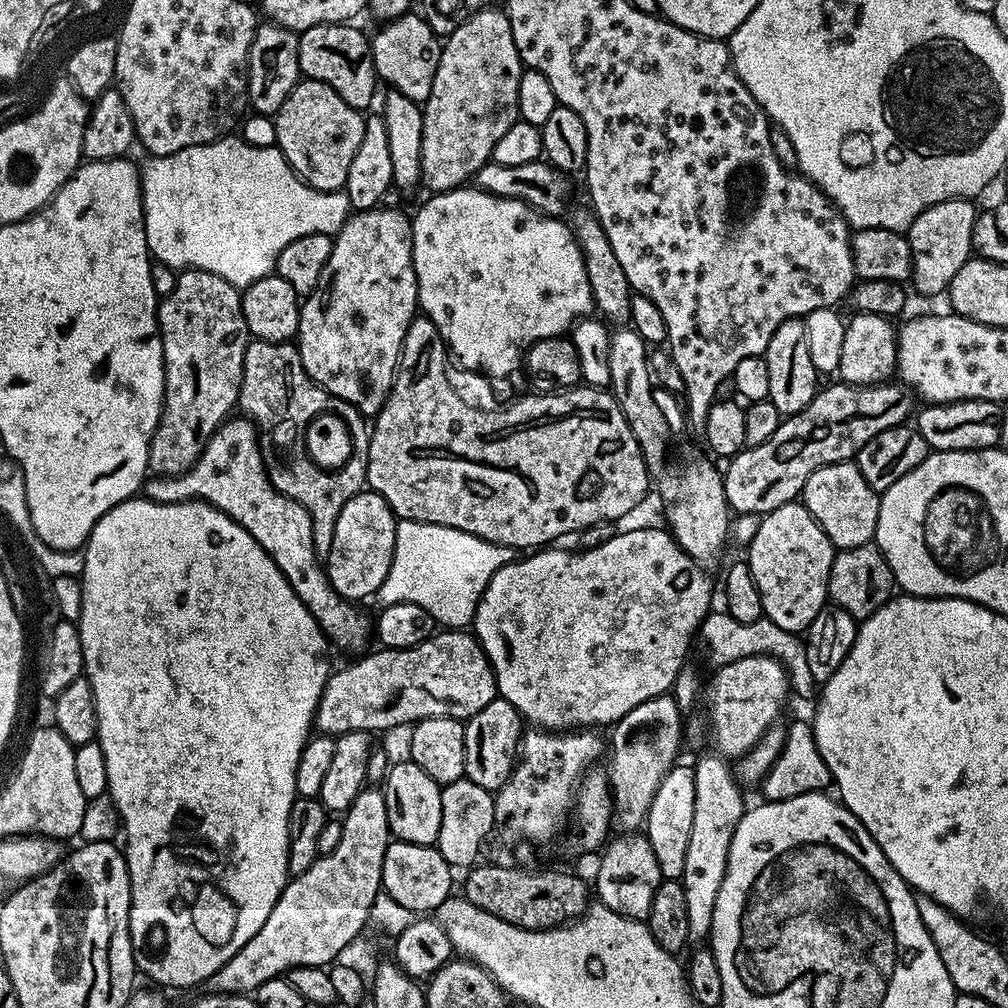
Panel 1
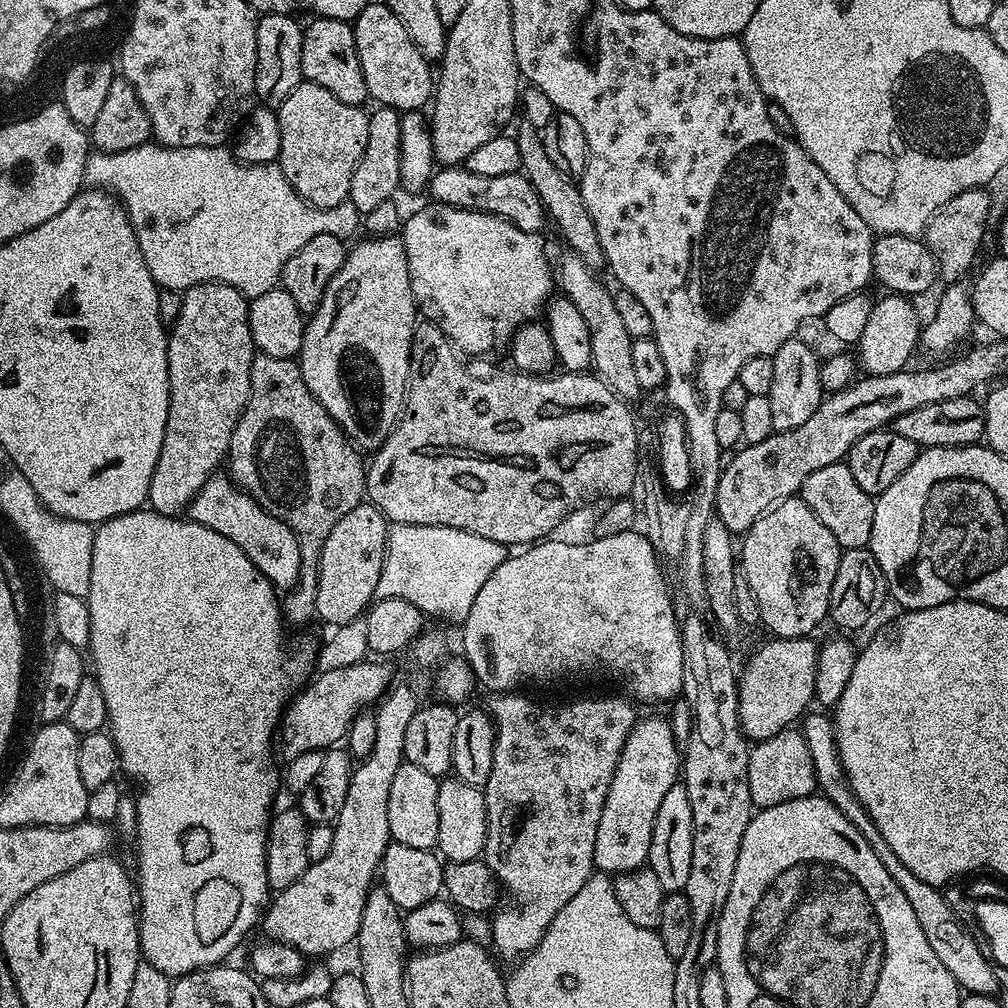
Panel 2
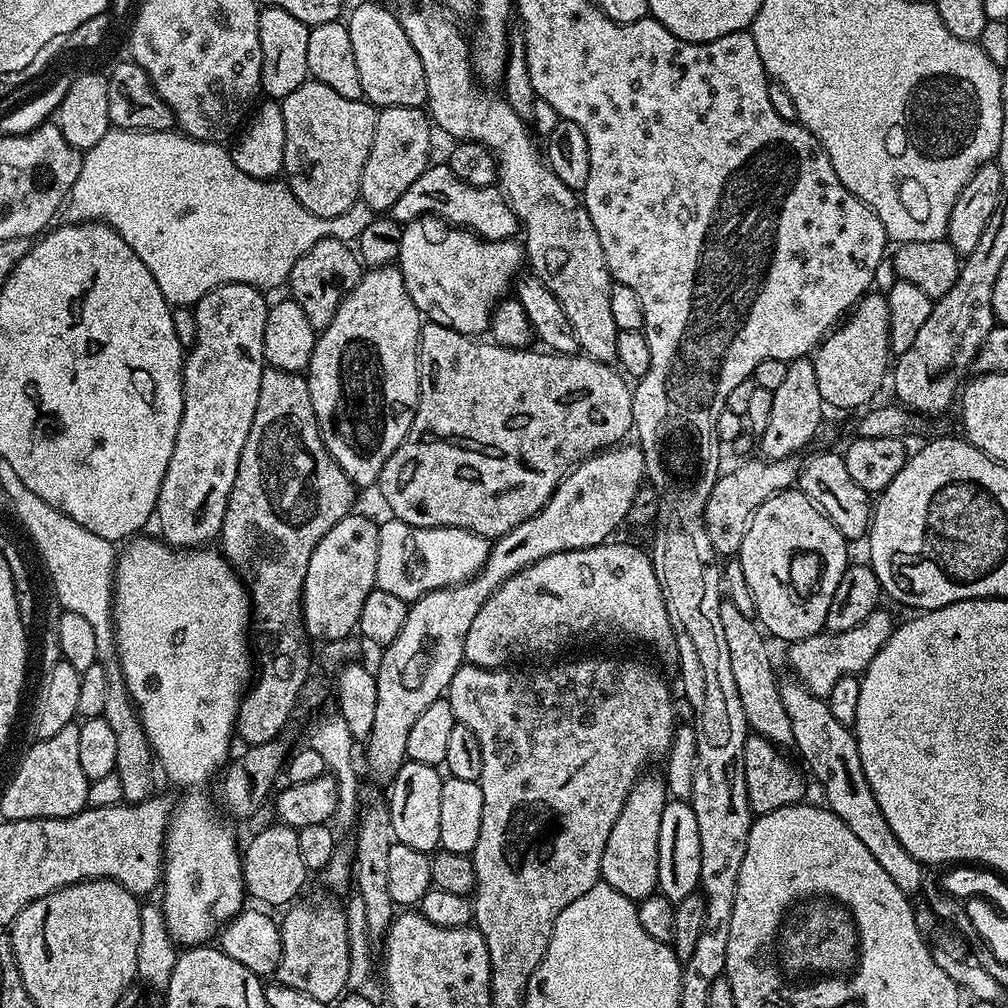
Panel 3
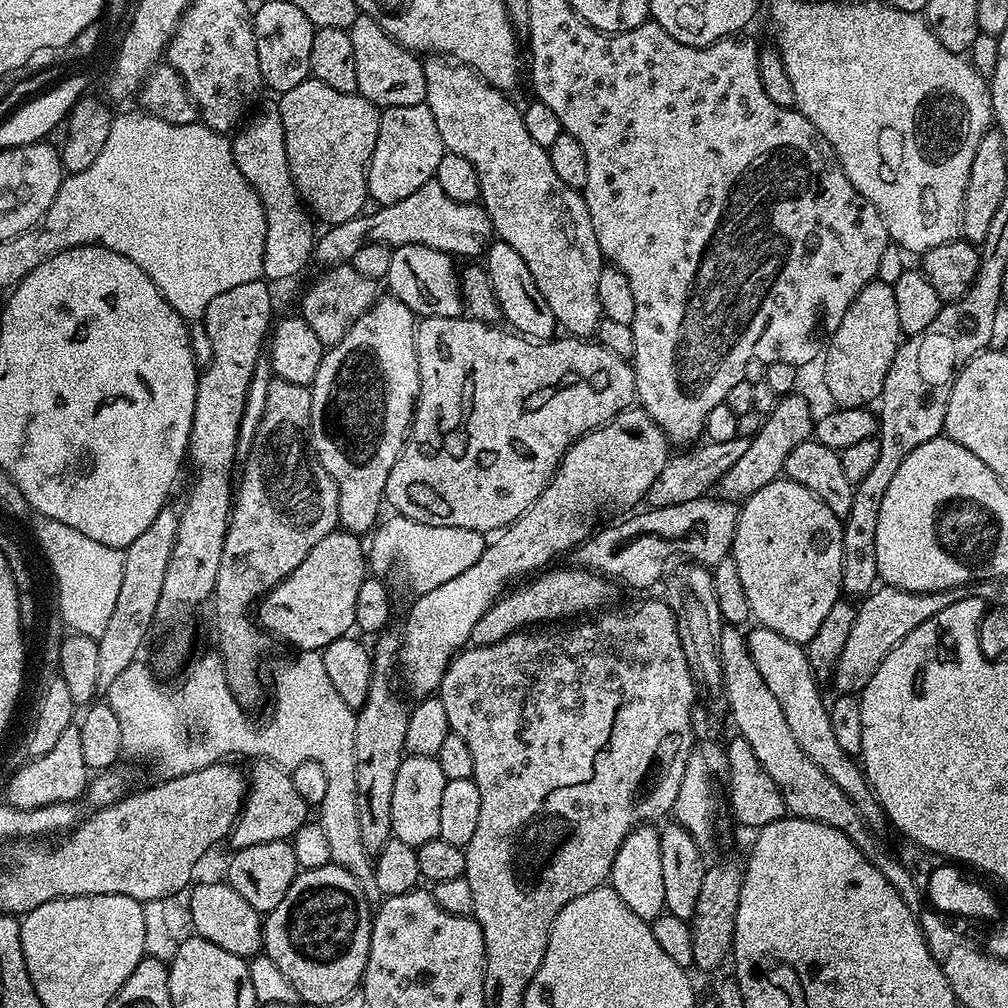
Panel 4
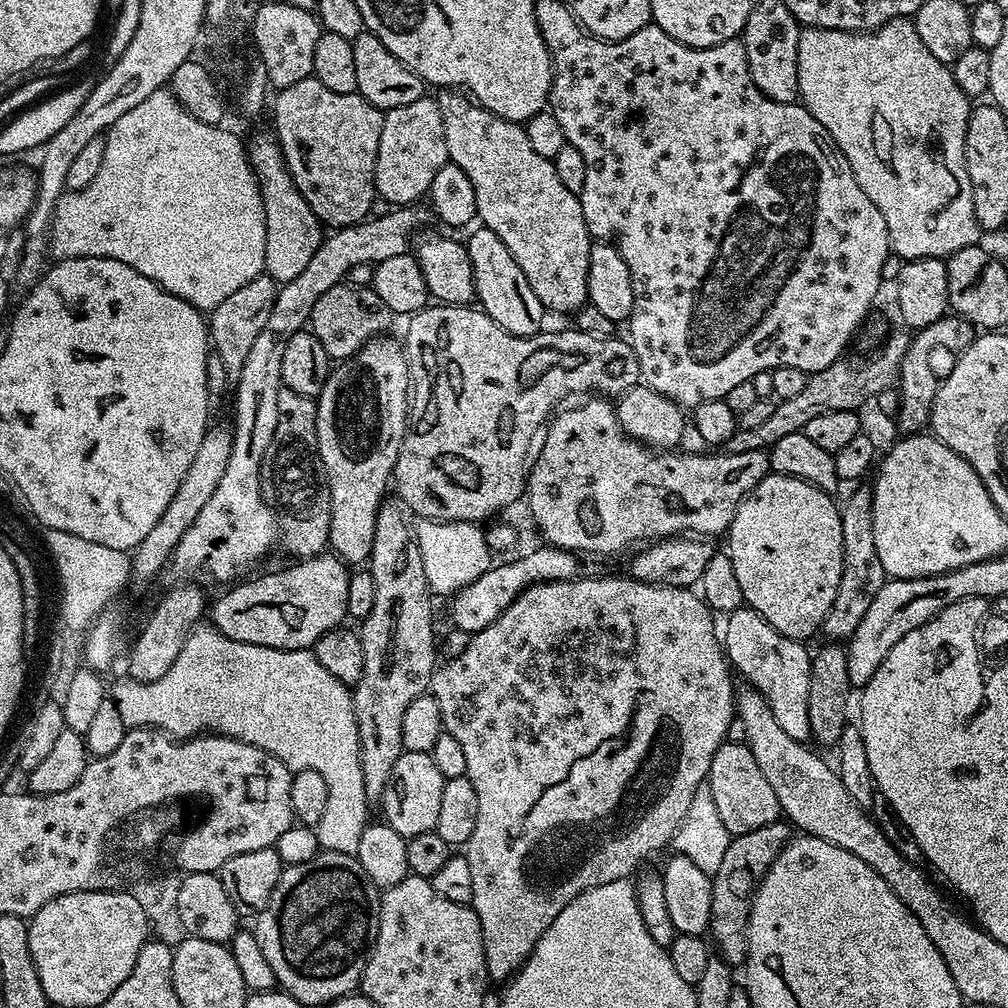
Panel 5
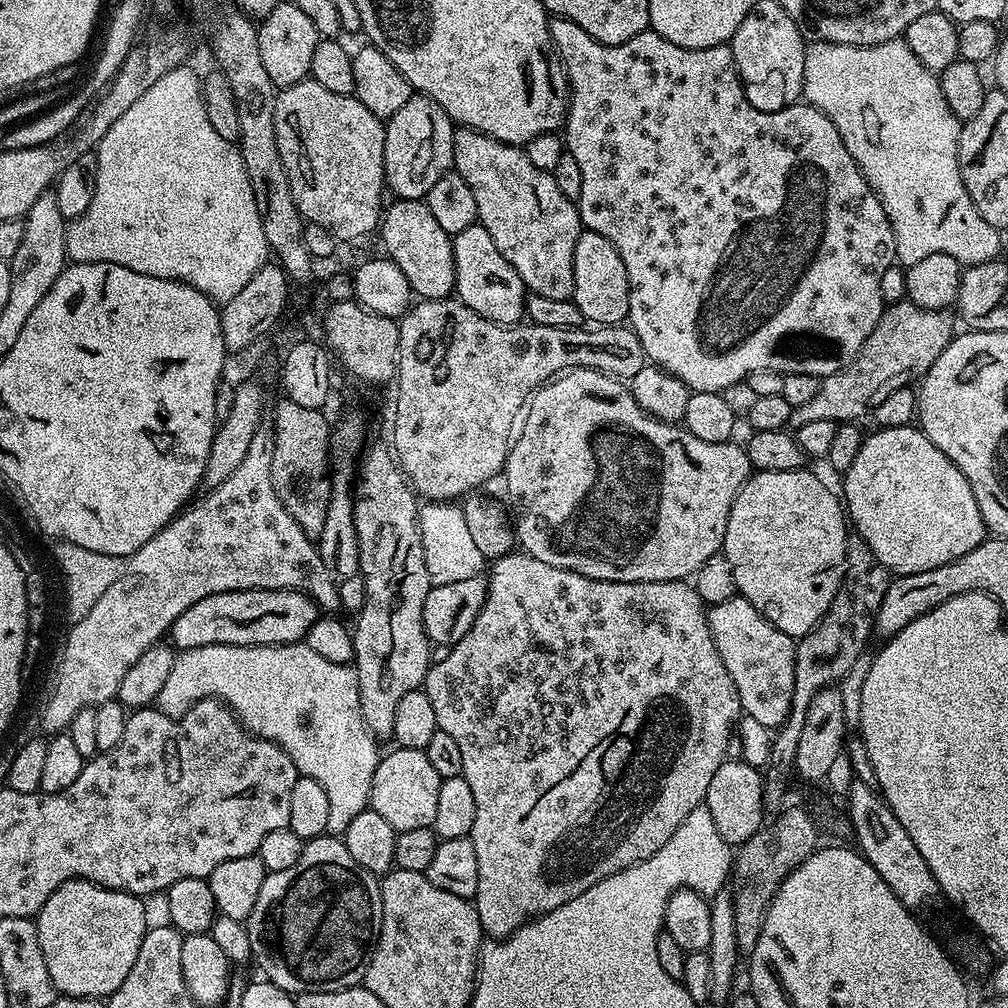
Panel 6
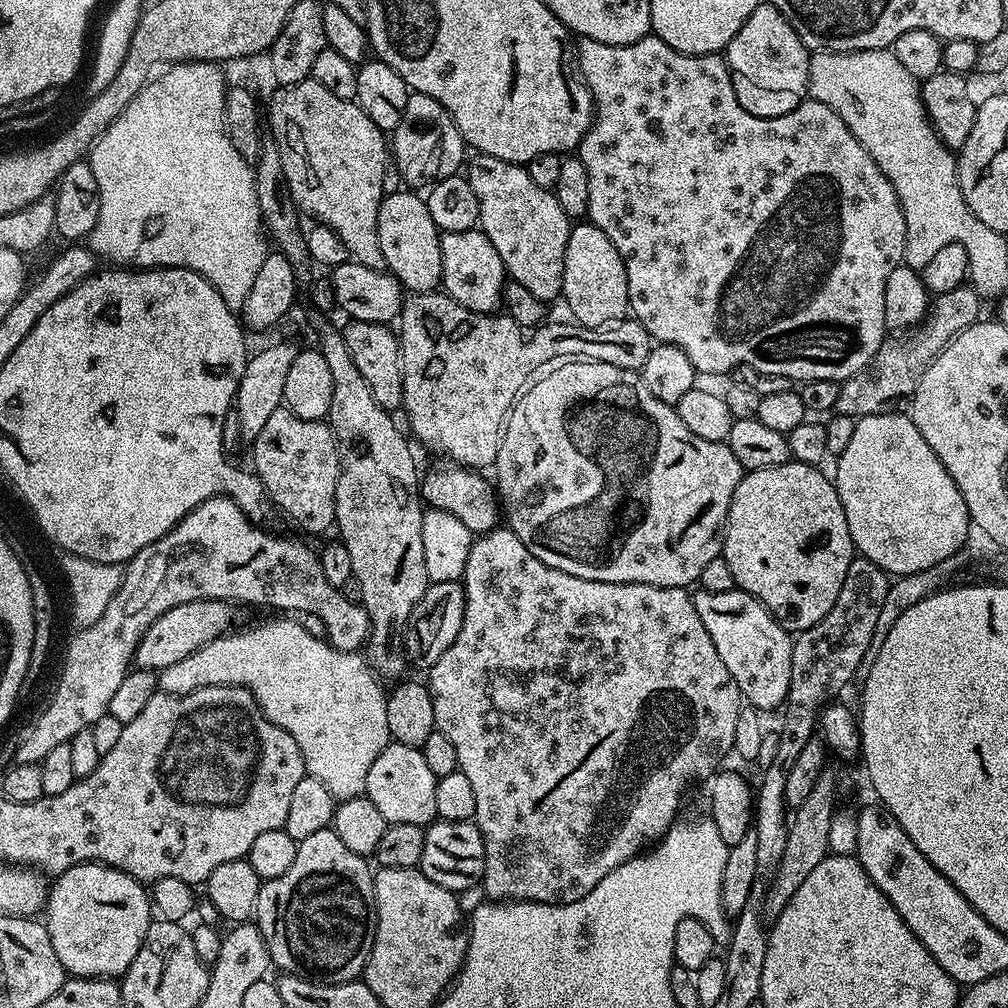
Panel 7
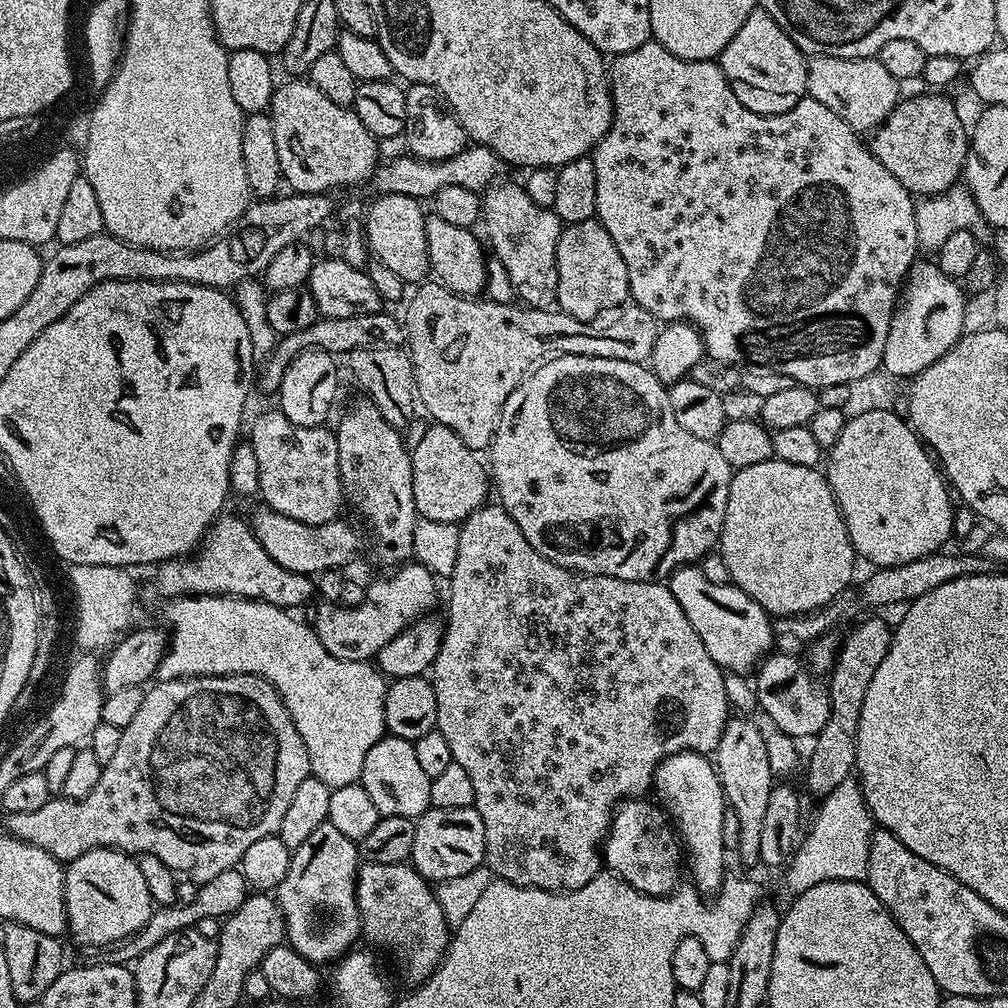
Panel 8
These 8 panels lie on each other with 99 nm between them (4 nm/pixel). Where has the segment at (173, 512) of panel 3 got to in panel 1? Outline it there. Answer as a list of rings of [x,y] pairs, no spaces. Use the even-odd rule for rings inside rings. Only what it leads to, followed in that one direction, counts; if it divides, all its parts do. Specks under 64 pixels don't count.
[[[190,268],[177,275],[174,290],[159,301],[158,319],[164,351],[164,405],[150,442],[148,459],[149,469],[157,476],[180,476],[190,471],[210,438],[237,407],[242,386],[242,362],[250,339],[246,318],[240,309],[241,295],[241,289],[218,278],[218,274]]]

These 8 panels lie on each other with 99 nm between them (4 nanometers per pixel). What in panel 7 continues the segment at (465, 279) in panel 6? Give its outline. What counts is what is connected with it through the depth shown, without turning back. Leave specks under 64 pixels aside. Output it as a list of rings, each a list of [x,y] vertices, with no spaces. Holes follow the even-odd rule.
[[[479,227],[457,232],[441,232],[442,288],[447,295],[471,312],[495,313],[501,307],[506,273],[494,242]]]

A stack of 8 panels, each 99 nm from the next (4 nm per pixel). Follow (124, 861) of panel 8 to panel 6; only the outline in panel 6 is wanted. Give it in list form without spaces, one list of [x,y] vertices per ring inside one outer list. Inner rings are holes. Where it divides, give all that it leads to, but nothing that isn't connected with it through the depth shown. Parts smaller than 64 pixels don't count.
[[[68,880],[58,886],[50,898],[46,898],[35,922],[42,958],[46,958],[46,970],[50,970],[50,982],[54,982],[60,996],[107,998],[118,990],[118,986],[122,986],[122,982],[126,982],[126,974],[130,974],[130,966],[134,966],[142,938],[150,927],[144,904],[141,897],[103,888],[101,884],[91,884],[88,880]]]

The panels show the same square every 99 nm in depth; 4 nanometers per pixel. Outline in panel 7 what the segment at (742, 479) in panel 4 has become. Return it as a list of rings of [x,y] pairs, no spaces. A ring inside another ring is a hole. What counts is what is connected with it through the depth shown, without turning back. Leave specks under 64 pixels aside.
[[[572,358],[549,367],[516,397],[516,403],[500,433],[495,468],[494,485],[502,505],[503,519],[507,527],[518,534],[518,538],[522,538],[526,550],[530,550],[534,558],[546,562],[546,566],[554,566],[554,570],[562,570],[578,578],[615,584],[649,584],[663,588],[688,588],[699,581],[702,566],[706,566],[706,562],[710,562],[717,551],[717,541],[715,544],[712,539],[715,536],[717,539],[722,525],[727,521],[728,507],[742,475],[738,458],[730,454],[727,443],[710,442],[706,438],[698,438],[698,434],[690,434],[690,430],[686,430],[686,425],[682,423],[682,418],[678,418],[675,407],[662,402],[662,398],[654,398],[654,394],[646,390],[646,382],[639,371],[583,358]]]

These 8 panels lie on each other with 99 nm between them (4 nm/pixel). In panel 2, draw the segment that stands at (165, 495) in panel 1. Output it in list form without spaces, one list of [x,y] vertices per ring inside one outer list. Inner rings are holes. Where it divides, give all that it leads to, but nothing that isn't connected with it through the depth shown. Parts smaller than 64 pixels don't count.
[[[227,475],[211,476],[190,505],[191,519],[210,530],[218,530],[234,546],[238,546],[258,566],[258,570],[277,590],[291,590],[300,581],[302,554],[294,530],[286,522],[272,516],[250,495],[236,485]]]

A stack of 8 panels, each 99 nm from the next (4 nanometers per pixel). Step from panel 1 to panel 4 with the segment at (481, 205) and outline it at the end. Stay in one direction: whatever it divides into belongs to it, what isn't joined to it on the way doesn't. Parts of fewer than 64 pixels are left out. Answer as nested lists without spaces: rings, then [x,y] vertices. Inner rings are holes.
[[[407,244],[391,249],[387,291],[399,298],[417,317],[459,316],[462,312],[457,261],[447,252],[427,248],[425,244]]]

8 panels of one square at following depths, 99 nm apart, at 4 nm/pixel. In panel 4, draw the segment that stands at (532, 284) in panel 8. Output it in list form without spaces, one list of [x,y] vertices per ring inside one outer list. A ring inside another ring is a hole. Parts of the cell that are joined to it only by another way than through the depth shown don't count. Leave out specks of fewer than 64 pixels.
[[[439,54],[429,55],[423,66],[426,74],[424,103],[430,114],[434,114],[434,123],[438,126],[438,134],[442,134],[445,149],[462,154],[462,158],[474,166],[480,187],[479,203],[490,214],[493,233],[514,246],[522,262],[530,266],[530,274],[534,274],[542,298],[546,298],[550,310],[554,310],[557,325],[563,331],[565,328],[568,331],[565,333],[572,338],[595,337],[604,315],[598,302],[598,274],[606,267],[606,261],[600,252],[598,238],[594,238],[594,226],[583,195],[558,178],[548,150],[530,138],[523,111],[515,108],[505,93],[476,75],[473,68]]]

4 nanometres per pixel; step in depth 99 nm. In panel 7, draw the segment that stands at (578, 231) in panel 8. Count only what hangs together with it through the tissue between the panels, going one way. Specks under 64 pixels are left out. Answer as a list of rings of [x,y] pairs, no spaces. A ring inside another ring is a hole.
[[[591,222],[573,223],[572,232],[568,235],[562,270],[562,300],[568,303],[568,308],[572,311],[571,319],[585,328],[600,328],[603,324],[614,324],[629,315],[626,266],[618,250],[614,250],[614,242],[610,242],[610,238],[606,238],[606,234],[602,234],[602,230],[598,230],[598,226]]]

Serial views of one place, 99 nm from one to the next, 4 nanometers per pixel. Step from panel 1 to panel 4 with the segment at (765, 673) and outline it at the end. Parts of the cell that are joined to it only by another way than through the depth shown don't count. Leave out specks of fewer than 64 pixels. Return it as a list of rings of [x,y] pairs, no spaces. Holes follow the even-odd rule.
[[[887,586],[877,587],[859,601],[856,621],[850,629],[850,638],[842,650],[842,658],[838,658],[834,681],[836,692],[840,694],[859,694],[863,692],[866,682],[874,678],[874,670],[882,666],[882,658],[910,634],[926,618],[934,618],[938,610],[946,610],[946,606],[954,606],[962,598],[969,596],[967,587],[951,588],[949,592],[907,592]]]

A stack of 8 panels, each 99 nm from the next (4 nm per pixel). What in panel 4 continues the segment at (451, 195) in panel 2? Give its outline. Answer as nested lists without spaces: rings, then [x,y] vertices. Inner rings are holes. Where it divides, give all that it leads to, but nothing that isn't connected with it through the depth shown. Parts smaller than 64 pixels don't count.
[[[436,179],[426,182],[426,186],[418,186],[418,190],[414,190],[414,194],[409,194],[407,198],[402,198],[402,202],[386,204],[377,207],[375,210],[377,212],[368,210],[359,216],[350,218],[350,222],[331,225],[324,231],[326,233],[323,235],[321,233],[315,241],[315,261],[318,260],[322,266],[347,264],[354,258],[354,254],[358,253],[360,247],[370,243],[385,244],[391,249],[401,248],[407,244],[425,244],[427,248],[433,248],[439,252],[447,252],[453,258],[461,258],[460,256],[480,258],[487,253],[494,239],[490,214],[485,208],[479,203],[459,204],[454,202],[454,198],[449,198],[445,191],[442,190],[442,186],[438,186]]]

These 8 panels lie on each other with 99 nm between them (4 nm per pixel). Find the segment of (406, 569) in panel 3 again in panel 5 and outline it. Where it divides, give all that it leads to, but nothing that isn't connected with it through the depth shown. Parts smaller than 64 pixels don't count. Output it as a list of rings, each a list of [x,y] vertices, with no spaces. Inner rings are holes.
[[[423,518],[415,522],[417,524],[414,524],[414,535],[418,550],[422,554],[422,570],[426,572],[426,582],[433,593],[454,593],[493,567],[494,552],[488,547],[485,531],[479,523]]]

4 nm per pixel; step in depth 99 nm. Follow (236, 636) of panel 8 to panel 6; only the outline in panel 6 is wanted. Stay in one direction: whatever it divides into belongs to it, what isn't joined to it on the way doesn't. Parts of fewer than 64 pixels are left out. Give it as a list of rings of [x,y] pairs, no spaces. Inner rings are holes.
[[[306,643],[298,644],[215,644],[201,648],[185,648],[179,653],[170,670],[155,707],[167,716],[179,718],[186,714],[188,705],[199,700],[215,698],[224,701],[235,712],[241,724],[252,735],[273,740],[290,754],[297,773],[314,778],[326,790],[330,802],[330,819],[326,821],[328,832],[342,834],[358,814],[369,807],[372,799],[374,770],[382,755],[378,741],[366,726],[360,713],[360,695],[355,667],[330,662],[314,654]]]

